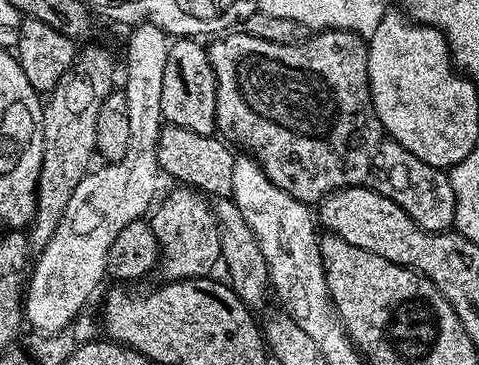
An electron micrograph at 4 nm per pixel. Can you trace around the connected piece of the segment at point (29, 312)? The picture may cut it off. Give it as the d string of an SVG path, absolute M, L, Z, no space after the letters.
M138 25L133 28L134 31L130 35L130 40L126 43L126 84L124 84L124 90L126 93L126 100L128 101L128 122L129 122L129 140L128 140L128 152L125 156L115 164L103 164L102 168L95 168L90 172L87 172L80 183L76 185L76 190L72 193L71 200L68 201L67 208L64 209L64 214L60 219L60 224L57 226L56 232L53 233L52 240L49 241L48 245L41 248L38 261L34 267L32 267L29 279L27 280L27 286L23 296L23 314L25 322L34 329L34 333L39 336L50 336L57 335L65 332L66 328L83 309L88 299L93 295L102 279L105 280L108 249L112 247L112 243L116 241L116 236L120 234L121 230L128 224L132 224L141 220L153 206L155 202L155 195L160 185L160 177L162 178L162 170L159 165L158 159L158 143L160 133L164 126L164 120L162 118L162 110L160 109L160 93L162 92L162 86L164 85L164 65L168 61L168 49L171 45L171 40L168 38L166 32L160 30L159 27L151 27L149 25Z

